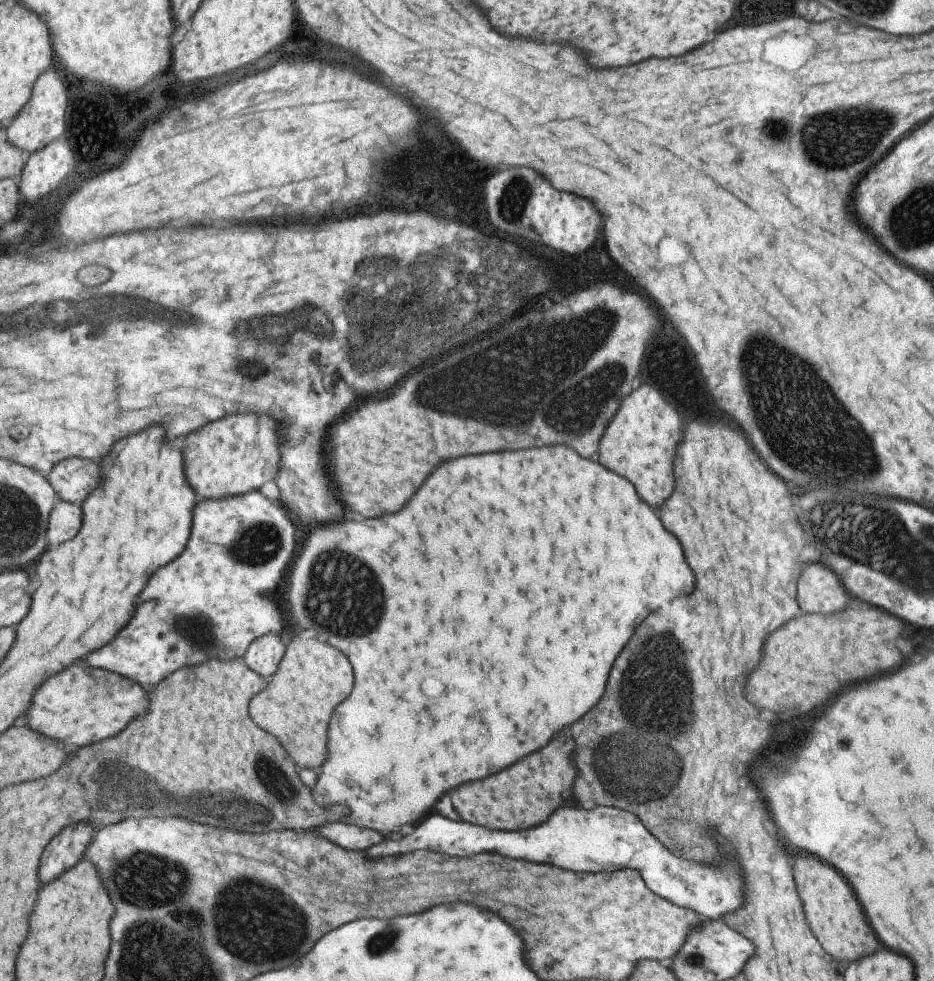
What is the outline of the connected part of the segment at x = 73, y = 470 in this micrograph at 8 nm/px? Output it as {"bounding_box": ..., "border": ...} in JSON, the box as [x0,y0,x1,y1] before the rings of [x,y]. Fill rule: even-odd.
{"bounding_box":[49,458,101,502],"border":[[[69,458],[55,466],[49,474],[49,482],[59,494],[59,500],[65,502],[83,502],[99,484],[101,472],[93,460]]]}

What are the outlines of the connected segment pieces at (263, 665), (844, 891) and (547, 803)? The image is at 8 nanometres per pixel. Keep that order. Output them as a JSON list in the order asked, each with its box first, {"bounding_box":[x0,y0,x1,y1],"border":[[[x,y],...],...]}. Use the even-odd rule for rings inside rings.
[{"bounding_box":[245,632,289,678],"border":[[[271,632],[251,644],[245,660],[257,674],[263,674],[269,678],[269,676],[275,676],[281,662],[287,658],[287,650],[289,650],[289,644],[283,642],[281,634]]]},{"bounding_box":[793,856,879,962],"border":[[[799,856],[793,864],[793,878],[803,904],[807,926],[811,928],[823,950],[831,954],[831,958],[839,962],[853,962],[857,958],[873,954],[879,948],[879,942],[875,940],[869,924],[865,922],[865,916],[855,902],[849,886],[843,882],[841,876],[837,876],[833,868],[819,862],[817,858]]]},{"bounding_box":[451,732,577,832],"border":[[[563,732],[559,738],[555,738],[555,742],[549,742],[549,746],[541,750],[541,766],[535,766],[535,754],[523,762],[517,762],[511,766],[511,770],[503,770],[503,774],[493,774],[483,782],[469,782],[467,786],[459,786],[459,790],[451,790],[453,804],[467,822],[475,822],[493,830],[519,832],[541,826],[559,808],[577,804],[573,794],[577,768],[573,758],[569,758],[571,750],[575,750],[573,740]],[[529,760],[533,760],[533,764],[529,764]]]}]

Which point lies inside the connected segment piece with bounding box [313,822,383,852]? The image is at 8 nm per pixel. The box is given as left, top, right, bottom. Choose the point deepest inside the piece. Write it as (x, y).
(352, 838)

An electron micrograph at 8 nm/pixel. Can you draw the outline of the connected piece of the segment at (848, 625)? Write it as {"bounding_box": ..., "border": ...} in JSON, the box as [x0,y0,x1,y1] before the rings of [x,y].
{"bounding_box":[743,606,903,714],"border":[[[875,606],[847,608],[835,614],[803,614],[779,626],[763,642],[759,666],[747,676],[743,696],[775,714],[805,714],[827,702],[841,686],[857,678],[887,672],[901,662],[895,646],[903,624]]]}

